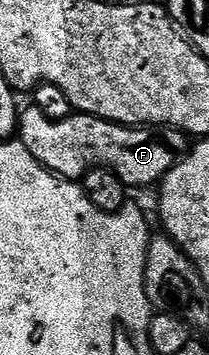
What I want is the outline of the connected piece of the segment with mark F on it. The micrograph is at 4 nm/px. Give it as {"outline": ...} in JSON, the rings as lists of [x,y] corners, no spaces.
{"outline":[[[35,103],[20,109],[18,140],[48,169],[65,181],[79,182],[92,169],[108,169],[125,187],[152,185],[163,181],[185,152],[185,134],[179,129],[162,125],[118,125],[91,117],[88,113],[73,112],[71,117],[55,121],[50,119]]]}

